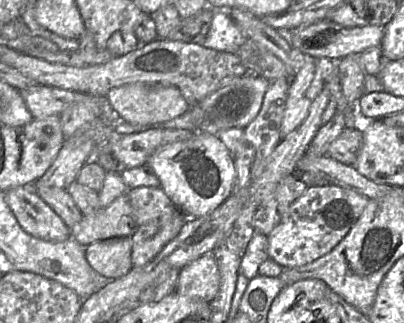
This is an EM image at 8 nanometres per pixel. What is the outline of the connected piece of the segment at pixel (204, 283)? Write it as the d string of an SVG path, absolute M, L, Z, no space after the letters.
M207 253L185 266L180 272L176 292L211 302L218 292L219 269L212 253Z

